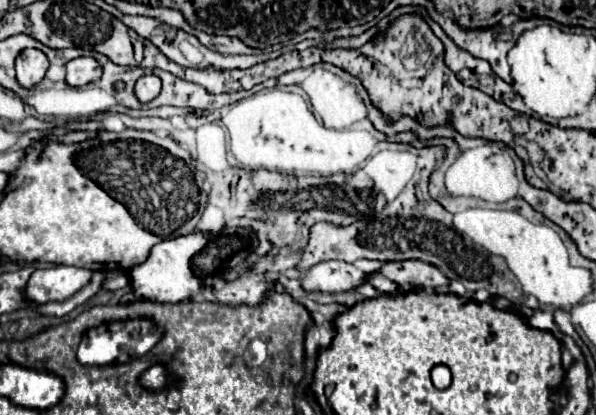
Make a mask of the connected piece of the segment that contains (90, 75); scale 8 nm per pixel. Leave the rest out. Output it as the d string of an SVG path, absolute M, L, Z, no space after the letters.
M78 57L66 63L66 83L72 87L88 85L100 79L102 67L94 57Z

